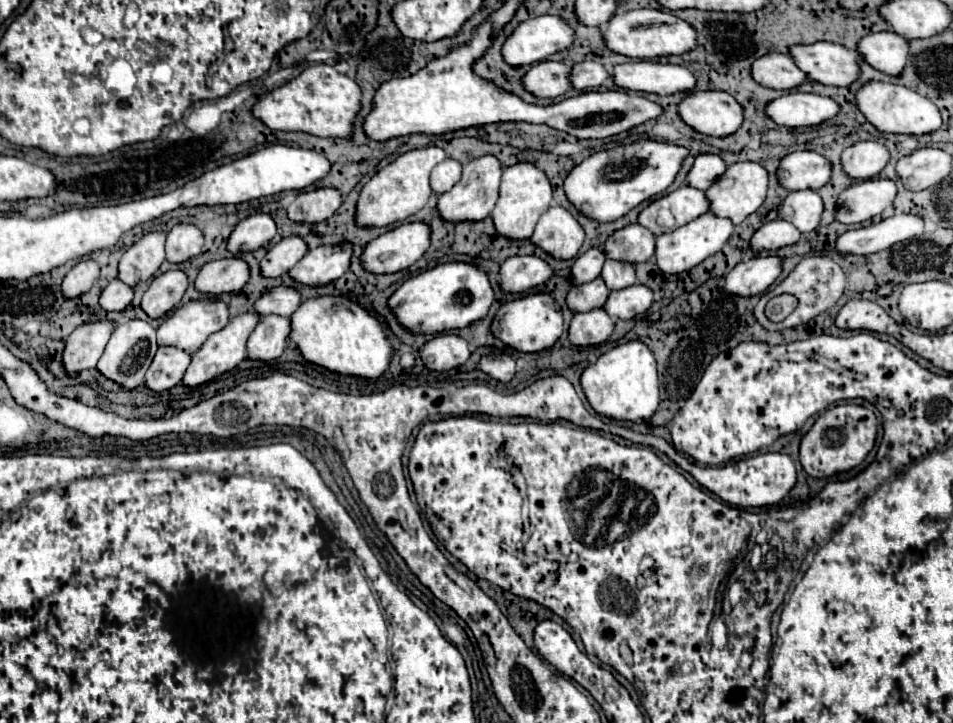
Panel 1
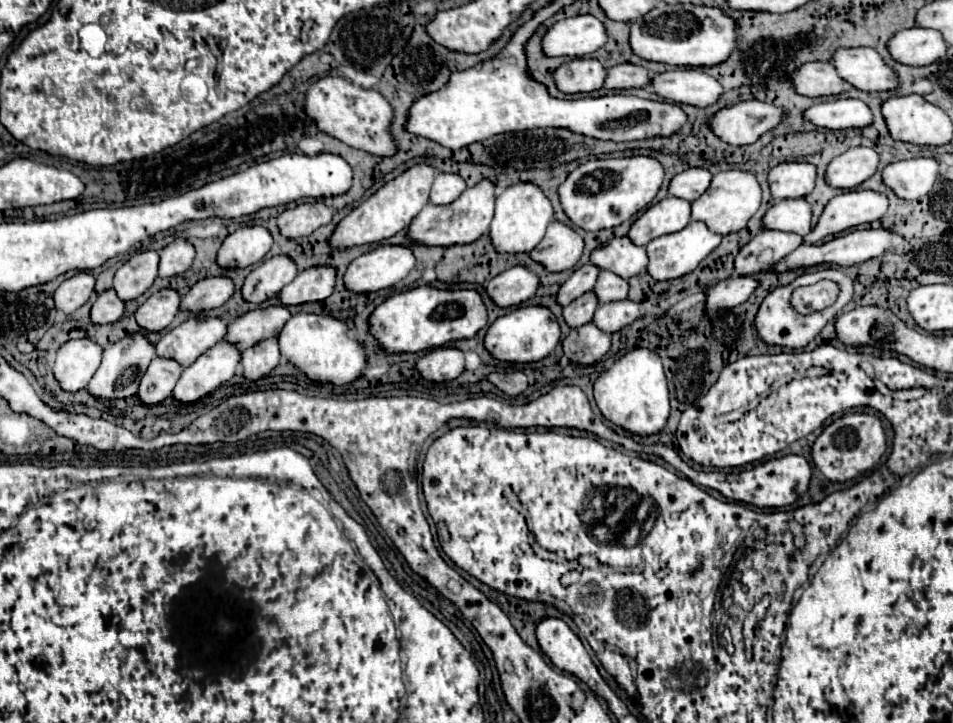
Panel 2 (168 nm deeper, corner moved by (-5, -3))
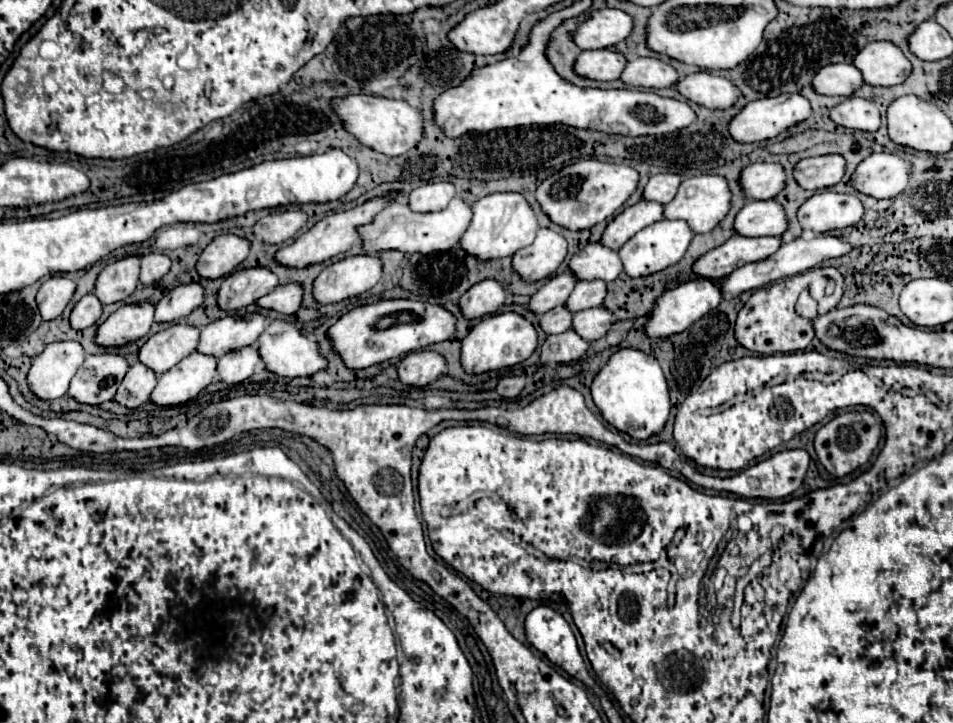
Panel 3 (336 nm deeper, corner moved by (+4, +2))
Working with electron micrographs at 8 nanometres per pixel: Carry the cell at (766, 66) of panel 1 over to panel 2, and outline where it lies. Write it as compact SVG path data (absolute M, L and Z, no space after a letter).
M806 63L794 73L794 87L806 97L830 97L850 91L852 85L838 77L832 63Z

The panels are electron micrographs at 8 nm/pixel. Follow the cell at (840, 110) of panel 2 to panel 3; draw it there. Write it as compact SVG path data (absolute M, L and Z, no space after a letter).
M849 96L843 102L839 102L837 106L833 106L829 110L829 118L835 124L841 124L845 128L867 130L867 132L877 130L881 124L877 106L871 100L857 98L857 96Z

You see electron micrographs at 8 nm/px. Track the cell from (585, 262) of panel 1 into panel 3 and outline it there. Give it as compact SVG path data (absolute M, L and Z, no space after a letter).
M571 270L563 272L563 274L557 274L553 276L551 280L547 280L539 292L535 292L529 300L529 308L535 312L535 314L545 314L549 312L551 308L555 308L557 304L565 304L569 294L573 292L577 284L577 278Z

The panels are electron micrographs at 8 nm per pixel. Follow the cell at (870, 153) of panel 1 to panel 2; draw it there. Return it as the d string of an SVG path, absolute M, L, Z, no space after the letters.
M854 147L832 159L826 167L826 183L836 189L854 189L878 167L878 155L870 147Z

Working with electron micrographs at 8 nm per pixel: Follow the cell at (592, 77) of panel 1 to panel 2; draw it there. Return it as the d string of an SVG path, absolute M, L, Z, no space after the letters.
M616 65L608 69L608 77L604 87L606 89L630 89L630 87L650 87L652 75L642 65Z

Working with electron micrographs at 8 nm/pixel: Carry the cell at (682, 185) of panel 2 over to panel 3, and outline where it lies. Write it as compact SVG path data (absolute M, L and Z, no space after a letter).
M657 174L657 176L651 176L647 186L645 186L645 194L643 198L645 200L653 200L653 202L661 202L661 204L669 204L679 186L681 186L681 176L679 174Z

